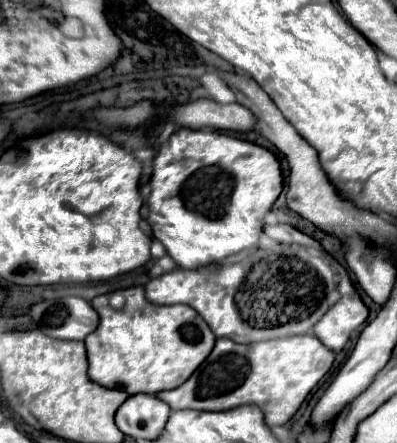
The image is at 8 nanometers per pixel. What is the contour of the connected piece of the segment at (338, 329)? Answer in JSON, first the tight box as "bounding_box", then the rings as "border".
{"bounding_box":[314,267,368,351],"border":[[[342,267],[340,275],[340,301],[328,309],[328,313],[318,321],[314,335],[332,351],[340,351],[350,333],[356,331],[368,319],[368,307],[360,299],[354,283],[350,281],[348,271]]]}

